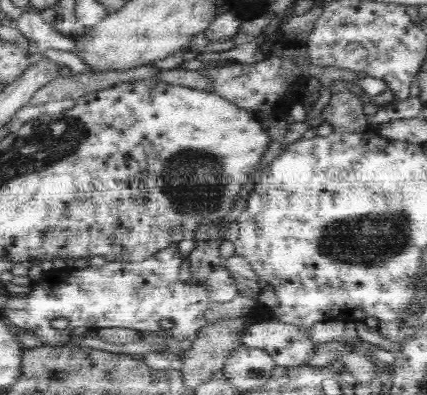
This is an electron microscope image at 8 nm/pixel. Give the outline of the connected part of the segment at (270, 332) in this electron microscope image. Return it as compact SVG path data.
M268 318L247 327L241 337L241 345L269 352L276 365L297 367L315 355L316 343L310 340L310 333L301 326Z

